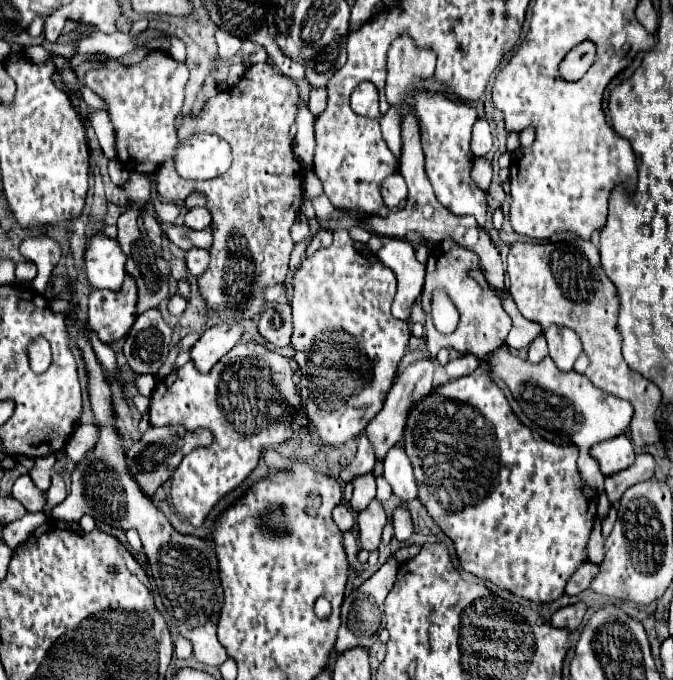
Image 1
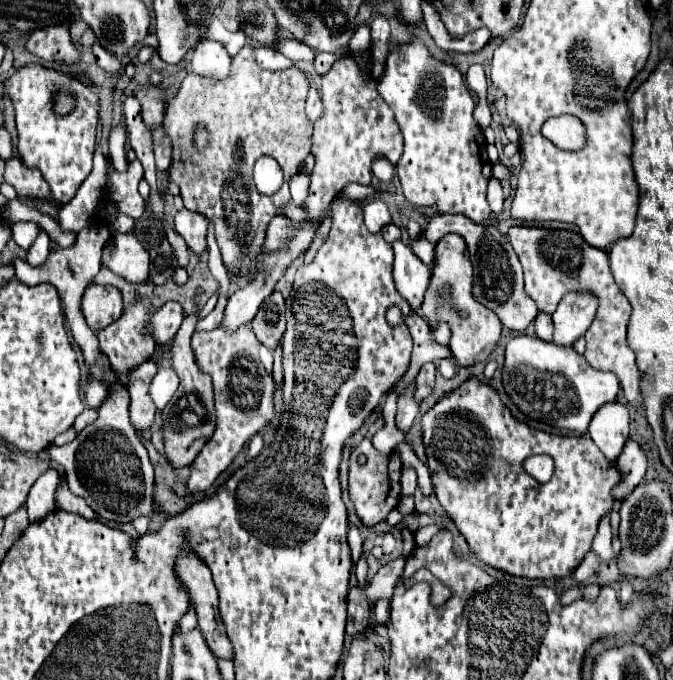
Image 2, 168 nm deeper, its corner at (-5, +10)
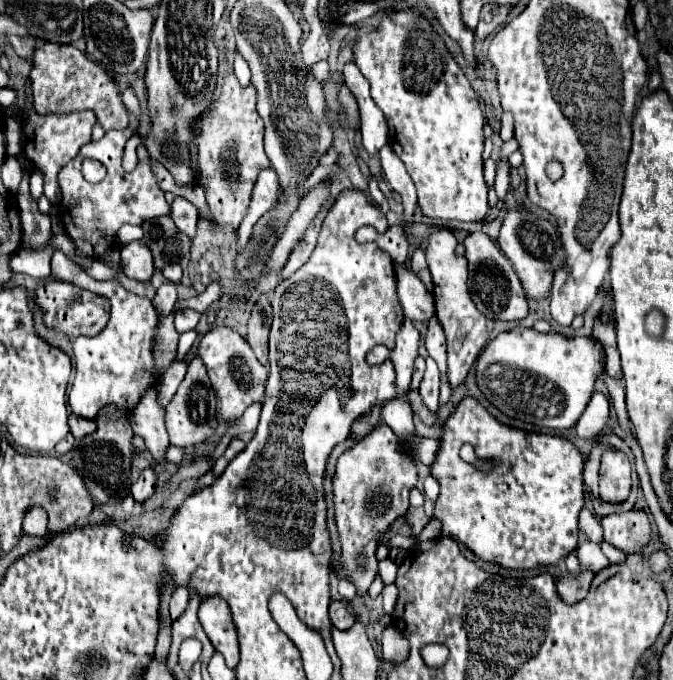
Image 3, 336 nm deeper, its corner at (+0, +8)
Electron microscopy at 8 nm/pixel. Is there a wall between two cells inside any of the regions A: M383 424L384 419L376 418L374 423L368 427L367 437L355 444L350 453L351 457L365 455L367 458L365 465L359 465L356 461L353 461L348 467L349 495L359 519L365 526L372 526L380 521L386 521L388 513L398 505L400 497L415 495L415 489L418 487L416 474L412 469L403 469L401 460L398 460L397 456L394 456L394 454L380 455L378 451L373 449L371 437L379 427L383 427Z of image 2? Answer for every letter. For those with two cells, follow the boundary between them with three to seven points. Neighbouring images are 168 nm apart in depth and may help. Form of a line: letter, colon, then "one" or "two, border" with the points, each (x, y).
A: two, border (403, 469), (400, 472), (399, 478), (400, 496)

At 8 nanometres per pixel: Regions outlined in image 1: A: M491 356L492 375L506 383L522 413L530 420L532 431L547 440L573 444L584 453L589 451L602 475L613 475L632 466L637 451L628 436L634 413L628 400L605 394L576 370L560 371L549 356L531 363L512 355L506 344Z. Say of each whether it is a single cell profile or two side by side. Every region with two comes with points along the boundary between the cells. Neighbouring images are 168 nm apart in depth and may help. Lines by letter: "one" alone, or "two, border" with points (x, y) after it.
A: two, border (627, 434), (621, 433), (596, 442), (589, 450)

